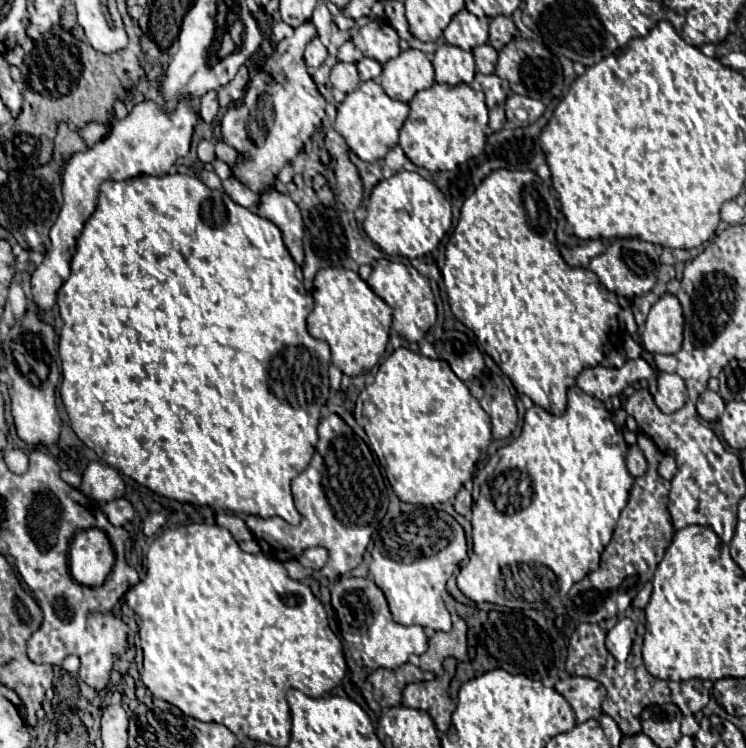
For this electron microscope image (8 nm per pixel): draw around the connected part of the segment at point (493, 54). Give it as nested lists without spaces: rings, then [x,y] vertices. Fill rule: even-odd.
[[[481,45],[473,49],[473,57],[477,63],[477,69],[483,75],[491,75],[495,71],[495,63],[497,63],[497,51],[491,45]]]

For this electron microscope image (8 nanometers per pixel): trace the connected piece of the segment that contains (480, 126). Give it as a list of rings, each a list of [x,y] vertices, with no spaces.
[[[431,85],[419,91],[409,101],[411,113],[401,127],[399,147],[411,159],[413,165],[427,171],[451,171],[457,165],[477,157],[485,147],[487,129],[487,105],[483,93],[473,91],[469,85]]]

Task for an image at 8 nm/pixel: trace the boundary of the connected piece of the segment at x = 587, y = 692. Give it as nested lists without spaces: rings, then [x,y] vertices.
[[[567,677],[555,685],[555,691],[559,691],[569,701],[577,723],[597,719],[601,715],[601,701],[607,693],[599,681],[587,677]]]

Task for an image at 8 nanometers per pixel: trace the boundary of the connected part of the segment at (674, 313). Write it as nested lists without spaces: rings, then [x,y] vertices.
[[[665,293],[649,311],[645,331],[641,335],[643,347],[649,353],[673,355],[681,349],[684,317],[679,299]]]

